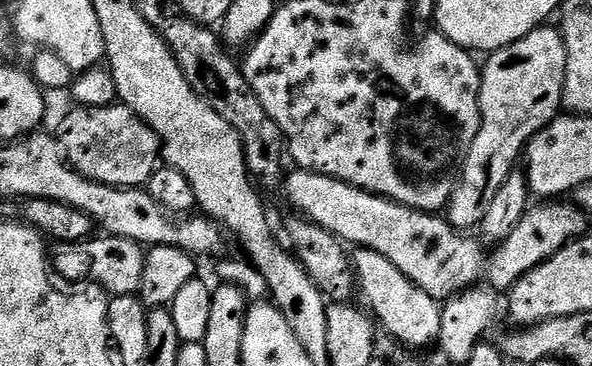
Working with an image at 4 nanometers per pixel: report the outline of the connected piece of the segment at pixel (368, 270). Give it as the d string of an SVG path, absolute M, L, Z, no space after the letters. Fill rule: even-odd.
M356 250L353 270L361 284L361 291L363 287L363 295L367 298L366 306L381 325L383 322L389 334L407 347L427 347L438 340L443 313L440 300L429 297L425 289L413 285L413 281L409 281L409 277L405 277L405 273L401 273L401 269L389 261L389 257L383 257L376 251Z

